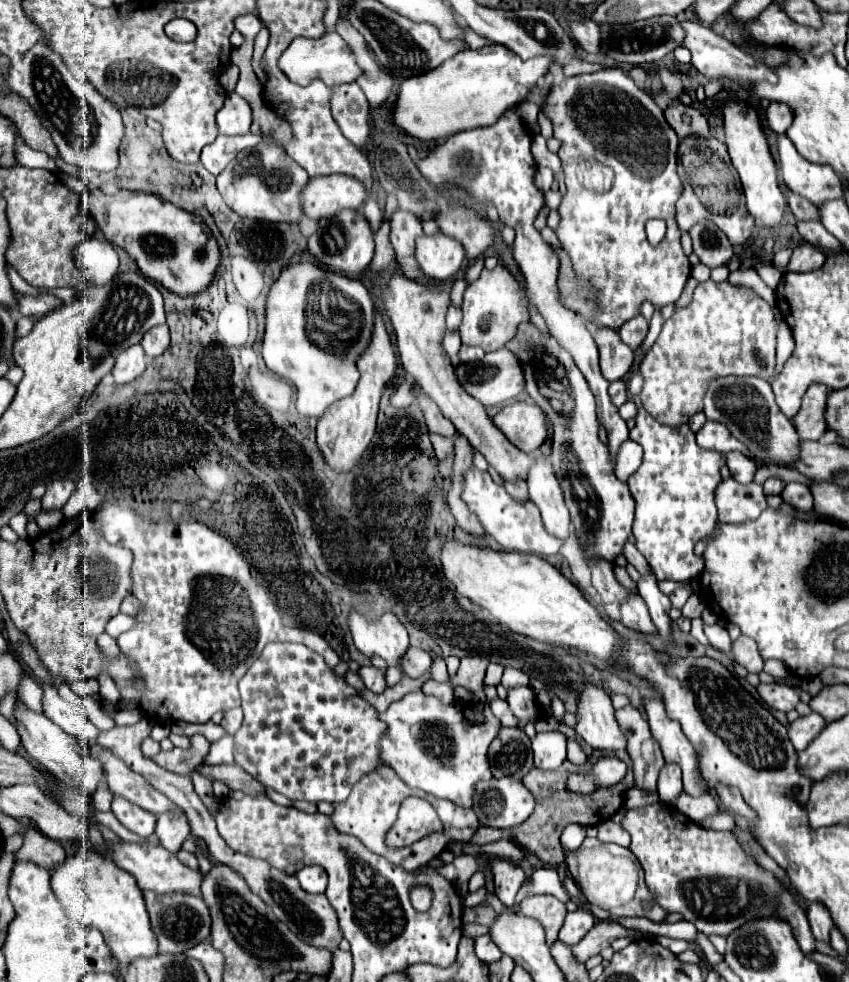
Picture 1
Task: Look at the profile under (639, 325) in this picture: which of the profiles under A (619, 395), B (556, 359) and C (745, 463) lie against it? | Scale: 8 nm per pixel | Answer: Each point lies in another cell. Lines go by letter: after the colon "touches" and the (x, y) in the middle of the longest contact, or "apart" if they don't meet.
A: apart
B: apart
C: apart

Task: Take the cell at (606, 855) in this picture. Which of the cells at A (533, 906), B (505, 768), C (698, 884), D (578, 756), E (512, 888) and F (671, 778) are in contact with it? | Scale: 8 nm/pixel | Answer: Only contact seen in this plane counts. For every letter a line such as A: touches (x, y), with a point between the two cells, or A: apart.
A: apart
B: apart
C: touches (639, 862)
D: apart
E: apart
F: apart

